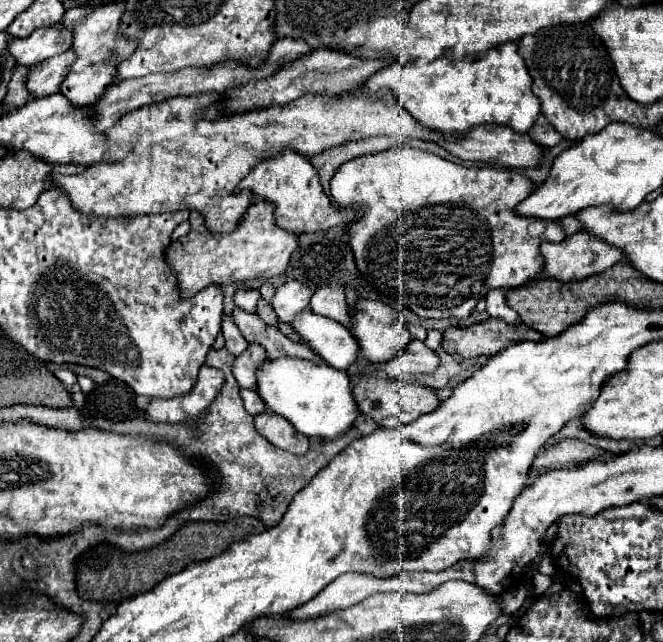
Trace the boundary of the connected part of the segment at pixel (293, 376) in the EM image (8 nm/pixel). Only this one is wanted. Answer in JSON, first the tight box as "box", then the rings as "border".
{"box":[257,359,357,439],"border":[[[265,359],[257,367],[257,389],[259,397],[265,401],[267,409],[285,417],[299,433],[307,437],[321,437],[321,439],[335,439],[345,433],[357,419],[357,403],[349,389],[349,377],[345,371],[335,371],[329,365],[317,365],[313,361],[303,359]]]}

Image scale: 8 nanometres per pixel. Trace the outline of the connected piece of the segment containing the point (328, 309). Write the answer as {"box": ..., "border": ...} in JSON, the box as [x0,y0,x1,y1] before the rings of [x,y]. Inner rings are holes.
{"box":[311,283,349,325],"border":[[[335,283],[329,287],[321,287],[313,293],[311,299],[311,311],[323,317],[329,317],[337,323],[347,325],[349,323],[349,309],[347,309],[347,301],[345,301],[345,291],[343,287],[337,287]]]}

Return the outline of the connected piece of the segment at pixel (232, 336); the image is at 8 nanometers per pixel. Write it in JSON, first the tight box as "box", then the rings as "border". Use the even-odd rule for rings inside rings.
{"box":[221,315,247,355],"border":[[[223,315],[221,331],[223,331],[225,341],[227,341],[225,349],[227,349],[231,355],[239,355],[239,353],[243,353],[243,351],[247,349],[247,341],[245,341],[245,337],[239,333],[239,329],[237,329],[237,325],[233,323],[231,315]]]}

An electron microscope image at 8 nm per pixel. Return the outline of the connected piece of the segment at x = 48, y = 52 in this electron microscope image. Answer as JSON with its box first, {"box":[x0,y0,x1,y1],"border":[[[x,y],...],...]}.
{"box":[9,23,69,65],"border":[[[61,23],[39,27],[27,39],[11,39],[9,51],[21,65],[35,65],[53,55],[69,51],[69,31],[61,31]]]}

